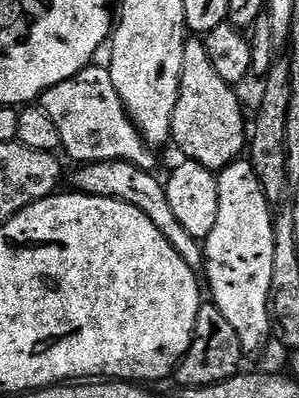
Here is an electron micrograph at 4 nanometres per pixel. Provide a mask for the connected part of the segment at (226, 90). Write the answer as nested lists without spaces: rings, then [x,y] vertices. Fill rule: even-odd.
[[[198,37],[187,38],[186,44],[184,45],[184,69],[180,73],[180,93],[178,94],[178,100],[176,101],[176,113],[173,114],[172,129],[171,129],[171,142],[173,146],[177,146],[185,155],[183,155],[189,162],[196,164],[202,164],[209,171],[219,172],[226,168],[229,164],[232,164],[238,158],[243,156],[245,149],[248,145],[248,123],[244,121],[244,115],[242,113],[242,103],[238,100],[238,95],[231,84],[224,81],[224,77],[220,77],[220,73],[216,73],[216,69],[212,69],[212,61],[208,57],[208,49],[206,48],[205,42]]]

